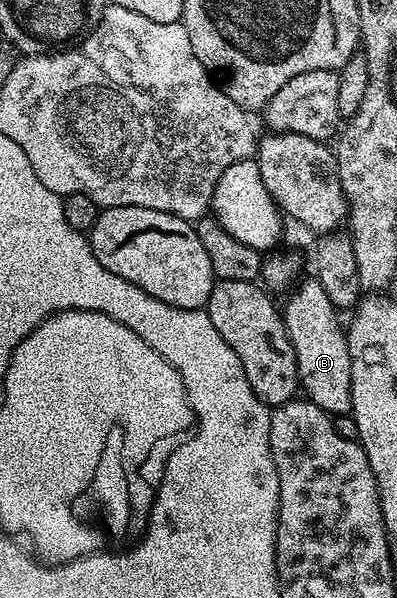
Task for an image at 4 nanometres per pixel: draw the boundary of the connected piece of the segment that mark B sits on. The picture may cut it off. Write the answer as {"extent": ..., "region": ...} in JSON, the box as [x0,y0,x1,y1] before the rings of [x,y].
{"extent":[282,277,352,417],"region":[[[315,277],[306,279],[297,282],[291,288],[290,294],[287,296],[287,298],[289,297],[288,304],[283,304],[282,307],[284,324],[288,330],[290,341],[294,345],[294,357],[296,358],[300,387],[310,402],[327,411],[329,415],[333,417],[347,415],[352,410],[352,378],[350,377],[348,337],[342,323],[340,327],[339,317],[336,316],[339,315],[338,309],[332,304],[330,297],[326,297],[326,289],[322,289],[322,285]]]}

